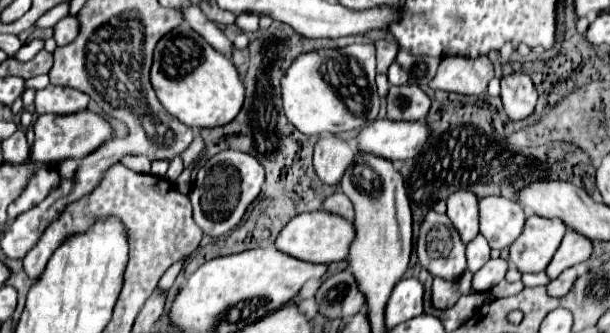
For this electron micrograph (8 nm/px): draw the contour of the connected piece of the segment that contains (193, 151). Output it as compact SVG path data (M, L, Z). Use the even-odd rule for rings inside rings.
M195 129L195 138L191 145L180 155L183 160L184 167L188 167L194 159L198 156L200 151L203 150L203 141L201 141L200 129Z

